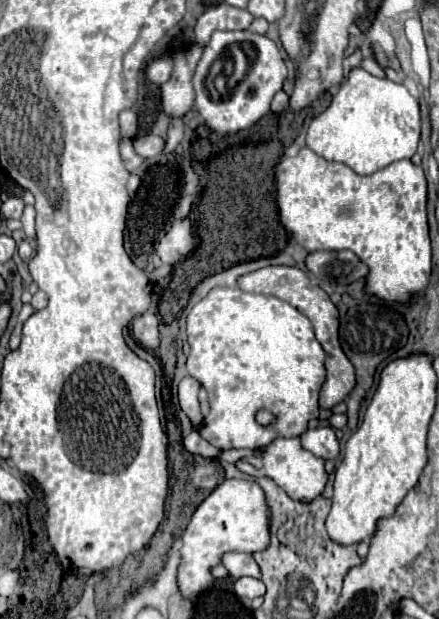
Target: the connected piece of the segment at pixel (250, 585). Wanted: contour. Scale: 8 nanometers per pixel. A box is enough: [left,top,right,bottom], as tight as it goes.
[234,578,266,600]

